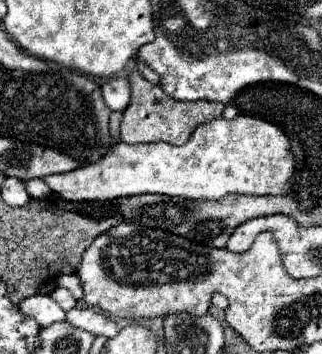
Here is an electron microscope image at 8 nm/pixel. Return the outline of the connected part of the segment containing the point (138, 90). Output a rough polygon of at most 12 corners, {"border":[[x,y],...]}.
{"border":[[140,71],[120,123],[124,143],[184,145],[224,103],[172,99]]}

